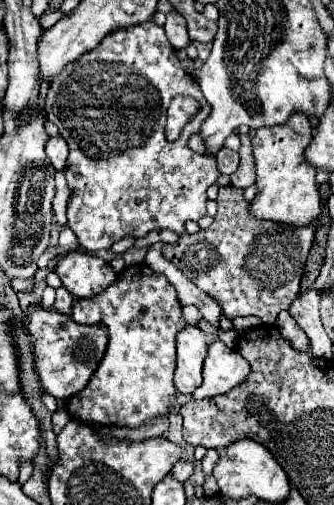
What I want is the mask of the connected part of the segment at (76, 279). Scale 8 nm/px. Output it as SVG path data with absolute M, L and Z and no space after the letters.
M80 251L62 255L56 273L62 281L62 287L66 287L74 297L80 299L102 293L118 277L104 259Z

